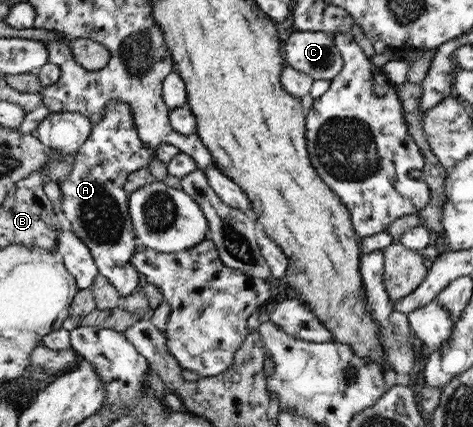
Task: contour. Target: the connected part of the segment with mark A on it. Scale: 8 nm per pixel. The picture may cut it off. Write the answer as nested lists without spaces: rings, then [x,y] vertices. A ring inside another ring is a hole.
[[[111,100],[105,106],[105,115],[96,119],[92,134],[80,150],[73,156],[74,167],[66,180],[58,182],[62,191],[62,212],[67,216],[72,230],[88,245],[93,259],[100,269],[100,274],[105,276],[110,284],[117,288],[121,296],[130,296],[140,286],[140,273],[132,263],[133,254],[137,251],[134,244],[134,230],[130,216],[128,216],[129,196],[125,183],[129,175],[139,168],[147,167],[154,153],[150,150],[139,136],[134,126],[130,107],[122,100]]]

